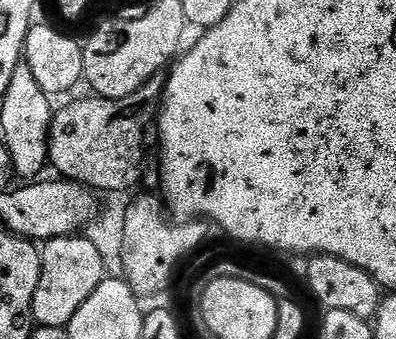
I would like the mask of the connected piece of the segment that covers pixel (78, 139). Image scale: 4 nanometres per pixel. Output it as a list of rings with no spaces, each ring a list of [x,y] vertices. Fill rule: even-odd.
[[[87,95],[81,101],[72,101],[55,110],[52,130],[48,132],[48,160],[51,168],[56,168],[61,178],[86,185],[93,191],[120,193],[132,189],[144,173],[144,121],[153,120],[154,113],[140,106],[139,96],[126,99],[106,99]]]

